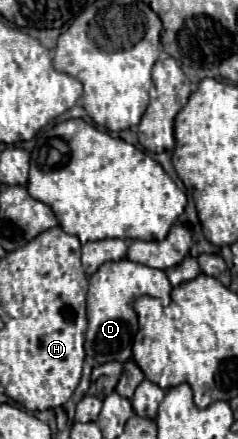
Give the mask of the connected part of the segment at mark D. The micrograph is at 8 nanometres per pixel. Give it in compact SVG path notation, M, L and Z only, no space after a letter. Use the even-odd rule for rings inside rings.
M122 258L118 262L104 262L92 276L86 296L88 327L84 350L94 360L94 364L106 362L126 362L132 356L132 342L138 332L138 318L134 312L134 300L140 296L162 298L170 304L170 280L164 270L142 266Z

